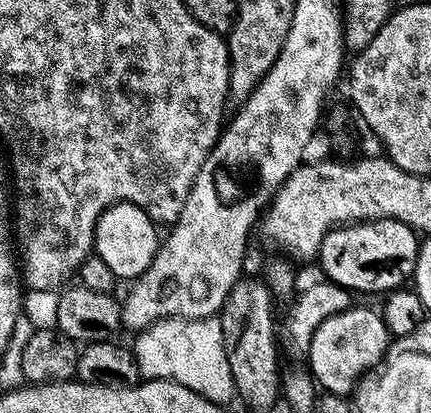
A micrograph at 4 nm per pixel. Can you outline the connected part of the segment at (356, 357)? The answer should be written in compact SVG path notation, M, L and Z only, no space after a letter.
M351 305L350 309L336 316L328 316L328 320L324 320L320 328L316 328L310 341L308 369L314 375L315 383L327 395L353 395L362 379L385 359L386 349L390 347L391 341L392 335L377 309L369 310L366 306Z

